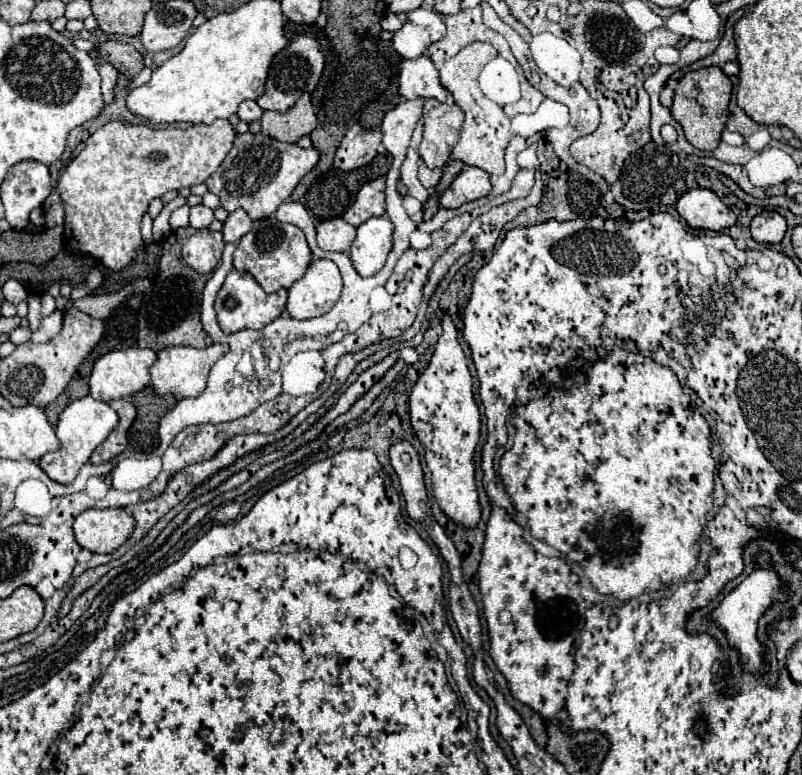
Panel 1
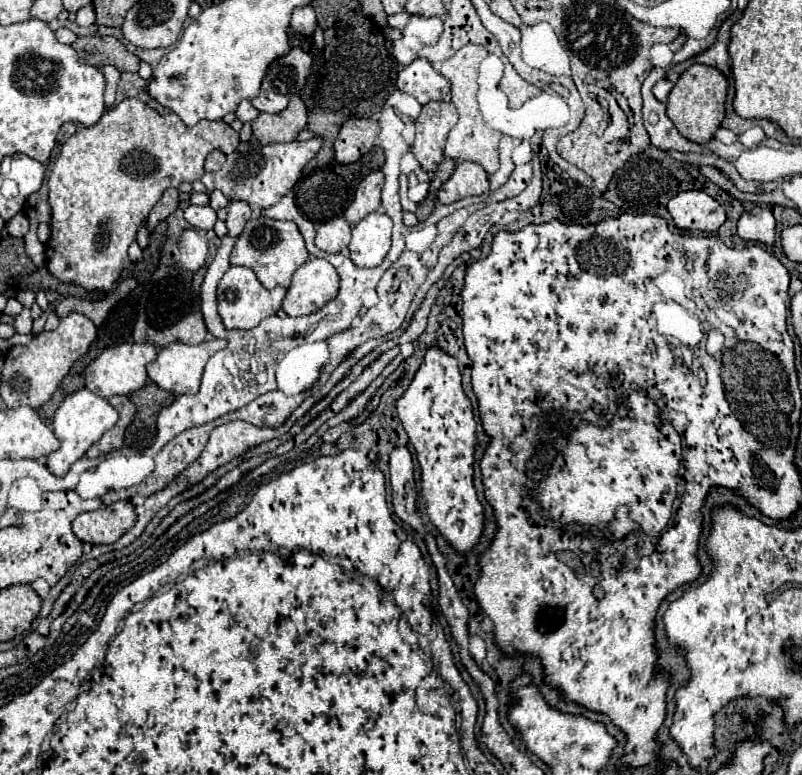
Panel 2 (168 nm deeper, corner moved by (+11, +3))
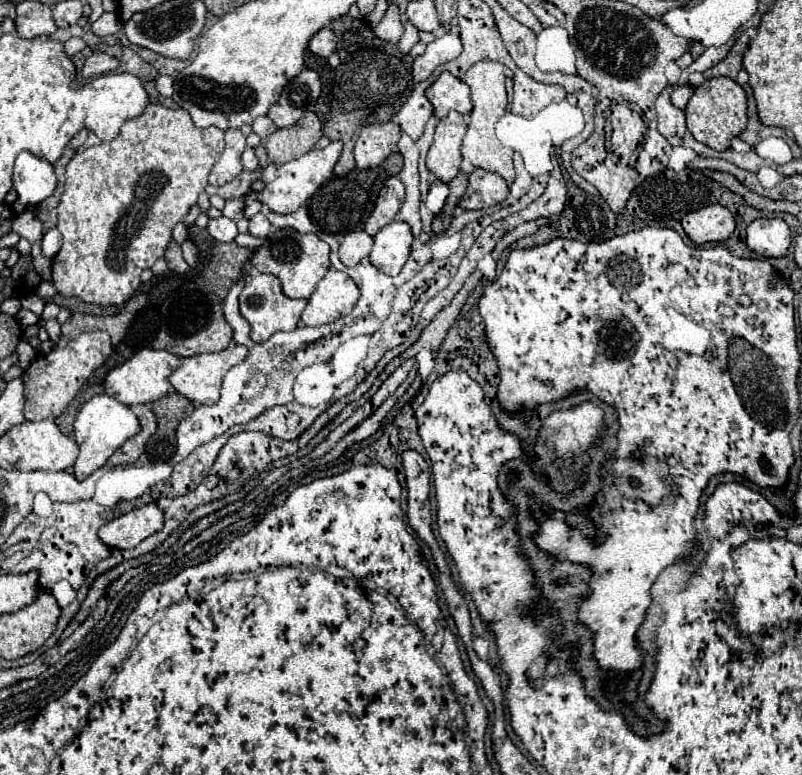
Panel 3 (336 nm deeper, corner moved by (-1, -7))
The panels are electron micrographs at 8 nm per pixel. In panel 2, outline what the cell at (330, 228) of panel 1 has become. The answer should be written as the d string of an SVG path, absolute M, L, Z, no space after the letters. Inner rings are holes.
M332 218L318 228L316 246L328 254L338 254L350 244L352 228L344 218Z

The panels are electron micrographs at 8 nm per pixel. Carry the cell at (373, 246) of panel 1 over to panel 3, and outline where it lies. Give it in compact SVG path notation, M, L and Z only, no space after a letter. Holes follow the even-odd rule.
M394 220L384 226L374 236L374 246L370 252L370 264L388 276L400 274L402 266L408 260L412 248L412 232L410 226L402 220Z

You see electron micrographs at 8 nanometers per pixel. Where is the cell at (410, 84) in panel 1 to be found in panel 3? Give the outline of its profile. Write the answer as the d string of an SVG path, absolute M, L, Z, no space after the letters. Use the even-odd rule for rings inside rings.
M440 72L434 84L428 86L426 98L430 100L436 118L444 118L450 110L460 114L470 114L472 110L470 88L450 72Z

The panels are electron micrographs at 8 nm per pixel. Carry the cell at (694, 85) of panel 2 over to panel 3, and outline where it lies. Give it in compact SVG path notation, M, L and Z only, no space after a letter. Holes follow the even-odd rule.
M726 76L710 78L702 86L698 86L692 94L692 98L686 104L686 126L692 132L692 136L714 148L714 150L726 150L730 148L730 140L736 138L746 128L746 94L744 90Z

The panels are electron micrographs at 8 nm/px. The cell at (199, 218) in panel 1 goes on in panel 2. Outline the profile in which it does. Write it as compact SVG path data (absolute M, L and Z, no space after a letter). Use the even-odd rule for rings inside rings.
M190 206L184 210L184 218L198 230L212 230L216 218L216 210L210 206Z

